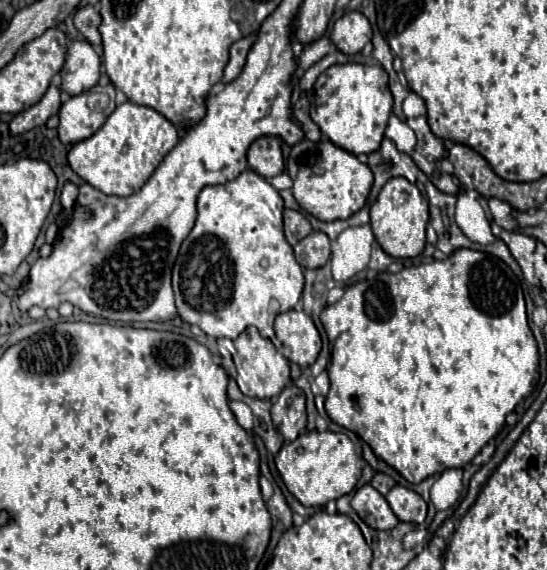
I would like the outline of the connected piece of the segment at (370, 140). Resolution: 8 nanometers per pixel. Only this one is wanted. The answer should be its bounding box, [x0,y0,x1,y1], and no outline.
[311,64,393,156]

